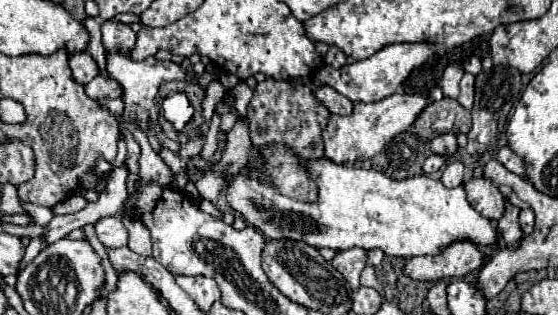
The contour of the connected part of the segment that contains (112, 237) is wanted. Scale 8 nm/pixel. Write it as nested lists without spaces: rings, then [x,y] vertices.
[[[118,216],[100,218],[96,224],[96,236],[106,248],[120,248],[128,244],[128,230],[124,228],[122,220]]]

